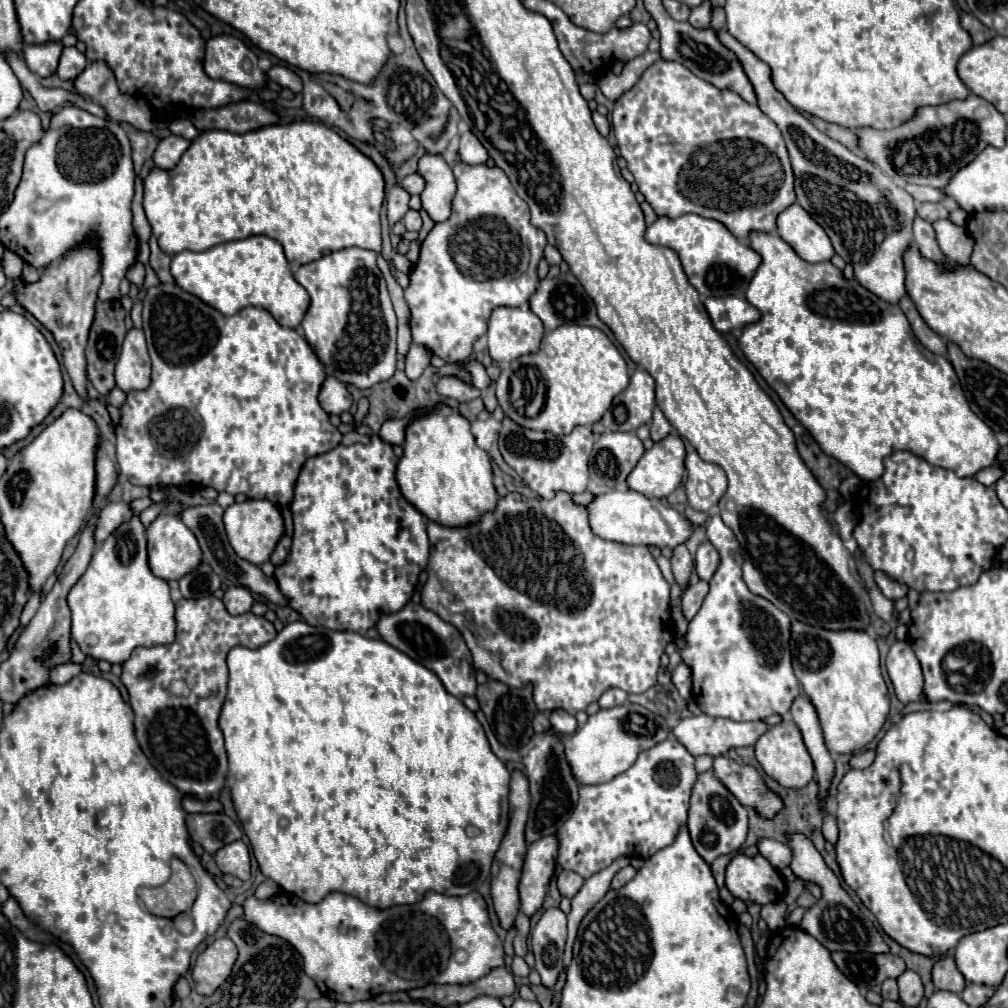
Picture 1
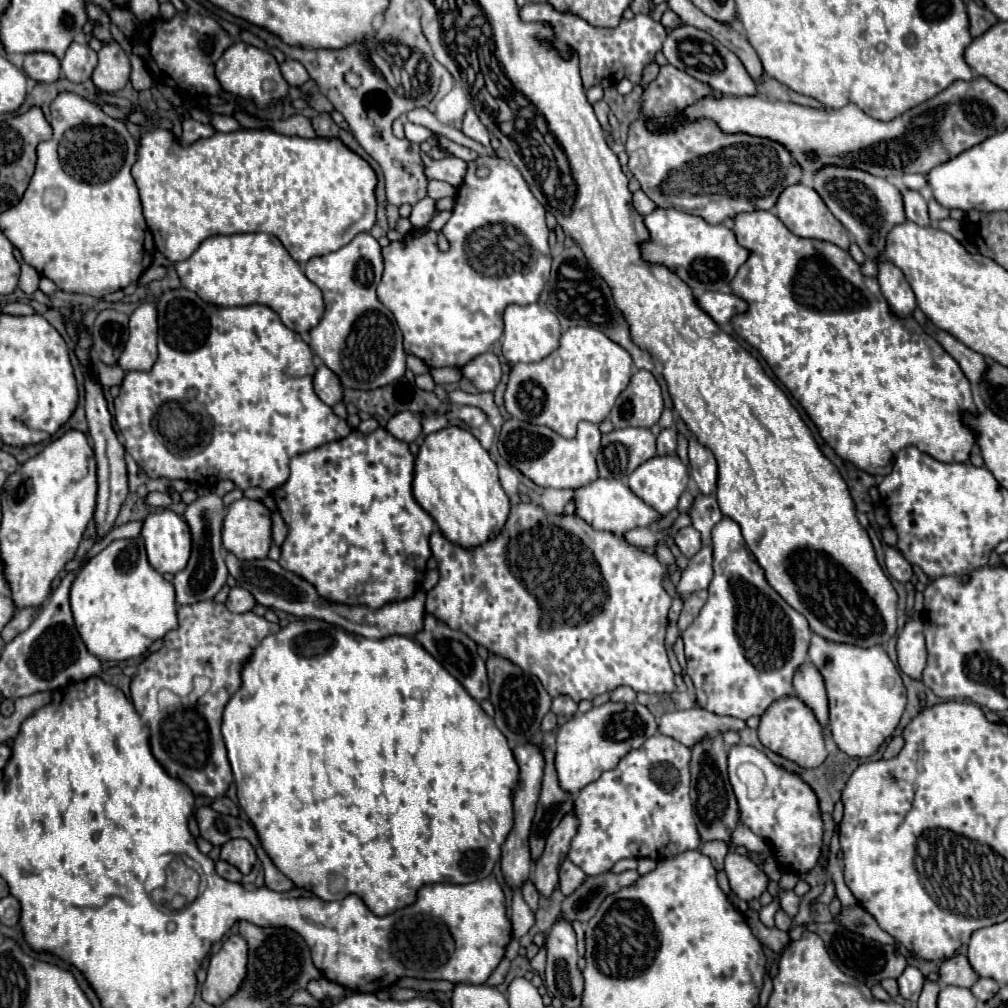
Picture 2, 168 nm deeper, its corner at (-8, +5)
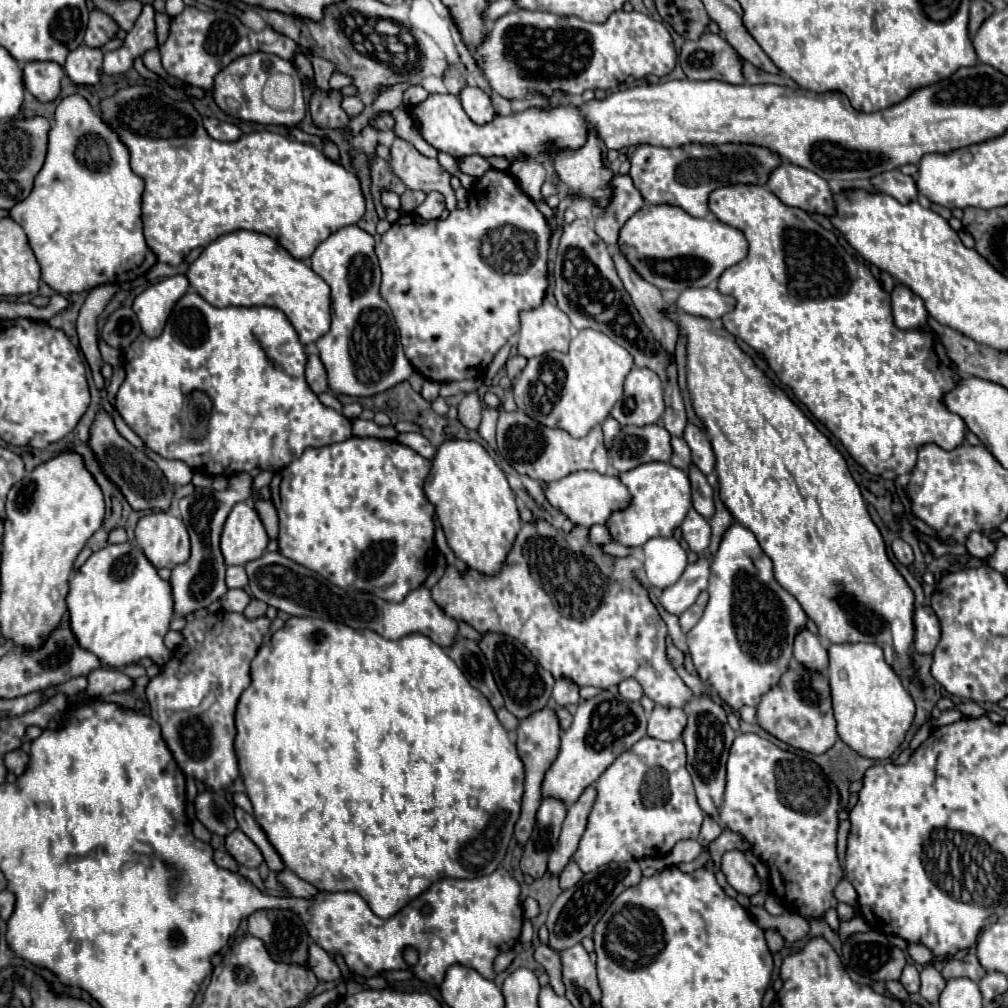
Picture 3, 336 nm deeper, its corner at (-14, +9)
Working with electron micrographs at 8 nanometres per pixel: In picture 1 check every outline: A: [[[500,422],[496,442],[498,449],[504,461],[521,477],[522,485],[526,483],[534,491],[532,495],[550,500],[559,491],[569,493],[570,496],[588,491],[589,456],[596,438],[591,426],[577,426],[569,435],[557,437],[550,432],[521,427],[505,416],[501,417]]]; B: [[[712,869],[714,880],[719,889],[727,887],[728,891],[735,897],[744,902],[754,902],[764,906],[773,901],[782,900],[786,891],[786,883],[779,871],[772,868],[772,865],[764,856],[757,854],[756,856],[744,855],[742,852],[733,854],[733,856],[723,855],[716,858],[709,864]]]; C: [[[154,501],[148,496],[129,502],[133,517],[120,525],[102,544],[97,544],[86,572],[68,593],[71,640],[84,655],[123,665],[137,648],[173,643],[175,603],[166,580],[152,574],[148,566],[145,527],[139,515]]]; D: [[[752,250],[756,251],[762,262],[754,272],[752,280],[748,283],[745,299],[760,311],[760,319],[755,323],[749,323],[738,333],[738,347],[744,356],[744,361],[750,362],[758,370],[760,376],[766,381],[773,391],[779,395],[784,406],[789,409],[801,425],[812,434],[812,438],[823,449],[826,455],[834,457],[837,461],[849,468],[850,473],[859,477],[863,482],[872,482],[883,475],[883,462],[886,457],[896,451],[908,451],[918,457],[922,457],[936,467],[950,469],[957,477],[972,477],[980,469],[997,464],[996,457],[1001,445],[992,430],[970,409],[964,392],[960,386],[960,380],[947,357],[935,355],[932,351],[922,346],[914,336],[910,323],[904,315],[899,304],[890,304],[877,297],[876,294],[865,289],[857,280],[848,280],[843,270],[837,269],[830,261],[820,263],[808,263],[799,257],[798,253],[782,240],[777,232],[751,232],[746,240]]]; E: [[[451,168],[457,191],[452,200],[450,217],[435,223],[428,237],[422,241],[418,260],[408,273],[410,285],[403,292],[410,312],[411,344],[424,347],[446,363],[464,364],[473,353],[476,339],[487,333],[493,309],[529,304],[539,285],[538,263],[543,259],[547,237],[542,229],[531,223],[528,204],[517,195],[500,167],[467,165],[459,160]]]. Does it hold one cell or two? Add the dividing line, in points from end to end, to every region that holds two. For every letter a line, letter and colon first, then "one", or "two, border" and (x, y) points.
A: one
B: two, border (731, 856), (724, 870), (725, 885)
C: one
D: one
E: one

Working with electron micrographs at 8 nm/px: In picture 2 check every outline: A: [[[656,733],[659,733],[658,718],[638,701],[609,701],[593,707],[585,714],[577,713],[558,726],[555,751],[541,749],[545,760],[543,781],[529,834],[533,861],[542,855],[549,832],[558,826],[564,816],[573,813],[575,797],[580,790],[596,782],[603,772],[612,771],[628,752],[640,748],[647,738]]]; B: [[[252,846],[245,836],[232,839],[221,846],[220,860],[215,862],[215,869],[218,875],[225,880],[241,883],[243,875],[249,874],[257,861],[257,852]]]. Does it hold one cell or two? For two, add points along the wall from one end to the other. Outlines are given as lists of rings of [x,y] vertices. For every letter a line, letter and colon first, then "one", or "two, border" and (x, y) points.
A: two, border (555, 751), (554, 767), (559, 784), (567, 791), (576, 795)
B: two, border (220, 859), (231, 863), (242, 875)

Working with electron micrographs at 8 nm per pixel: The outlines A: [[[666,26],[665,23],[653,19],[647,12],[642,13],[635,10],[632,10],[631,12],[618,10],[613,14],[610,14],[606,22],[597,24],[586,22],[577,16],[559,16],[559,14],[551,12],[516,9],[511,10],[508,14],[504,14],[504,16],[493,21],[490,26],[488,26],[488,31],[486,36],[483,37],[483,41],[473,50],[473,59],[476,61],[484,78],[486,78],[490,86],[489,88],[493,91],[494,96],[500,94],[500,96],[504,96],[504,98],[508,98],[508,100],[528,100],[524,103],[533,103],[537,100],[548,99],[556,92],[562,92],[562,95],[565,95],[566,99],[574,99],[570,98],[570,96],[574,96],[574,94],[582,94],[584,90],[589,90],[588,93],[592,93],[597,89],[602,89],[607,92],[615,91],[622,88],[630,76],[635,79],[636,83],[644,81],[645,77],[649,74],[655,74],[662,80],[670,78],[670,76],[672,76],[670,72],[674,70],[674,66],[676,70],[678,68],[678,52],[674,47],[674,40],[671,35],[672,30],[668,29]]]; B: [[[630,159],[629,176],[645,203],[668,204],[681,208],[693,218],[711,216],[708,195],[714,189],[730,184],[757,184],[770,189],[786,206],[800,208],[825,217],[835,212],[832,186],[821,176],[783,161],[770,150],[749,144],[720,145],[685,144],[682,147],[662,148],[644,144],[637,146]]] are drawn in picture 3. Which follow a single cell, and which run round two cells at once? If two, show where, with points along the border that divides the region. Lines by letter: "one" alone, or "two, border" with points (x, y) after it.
A: one
B: two, border (783, 161), (769, 174), (765, 185)

